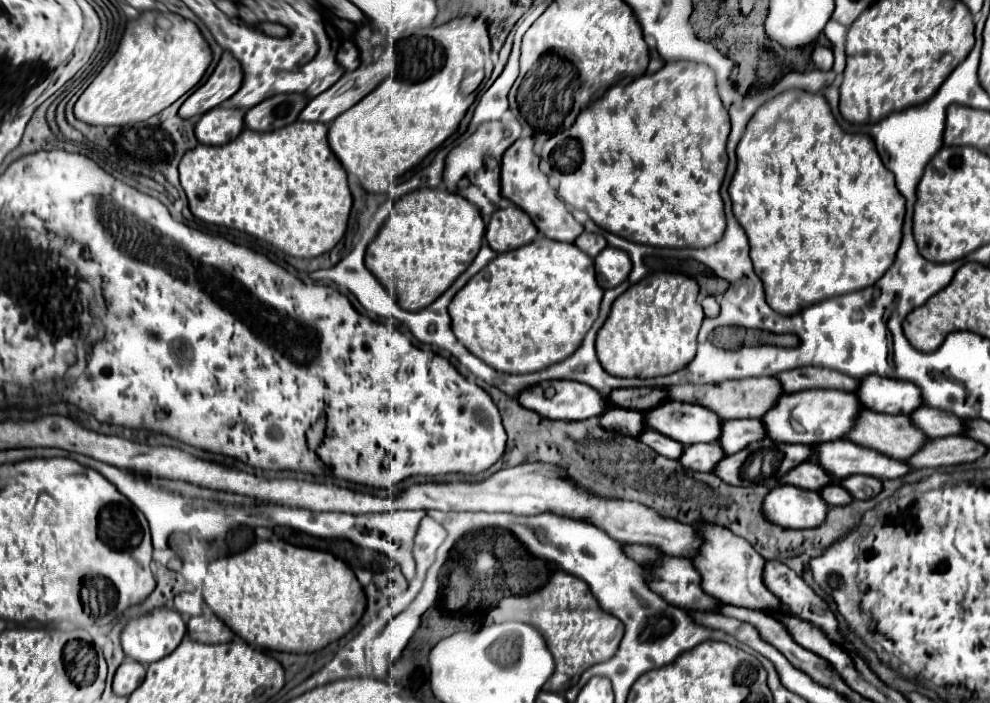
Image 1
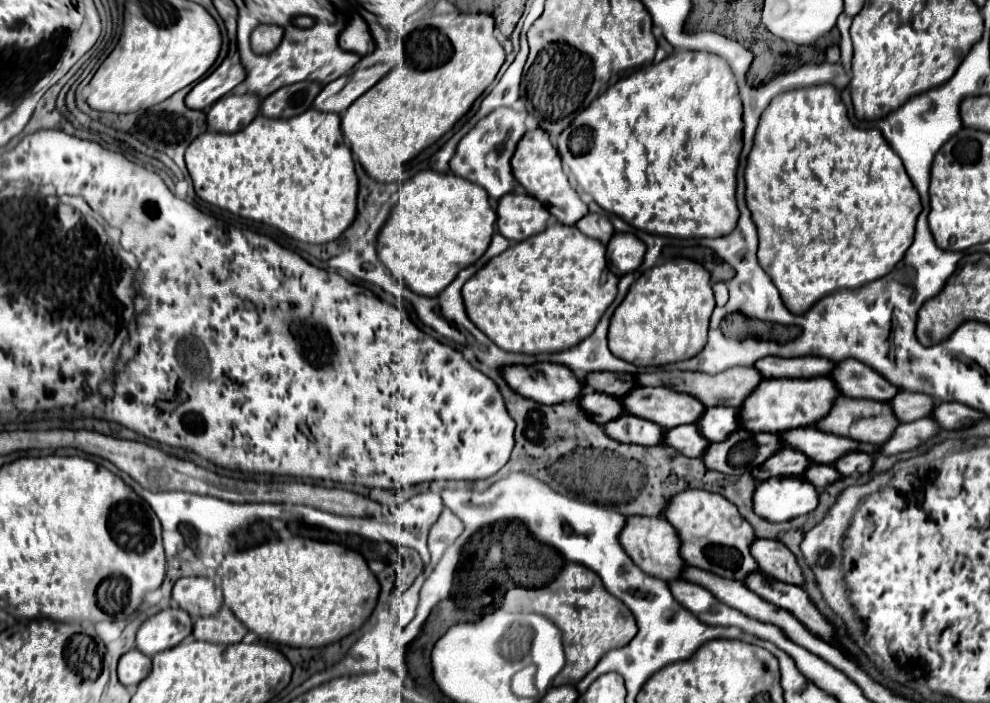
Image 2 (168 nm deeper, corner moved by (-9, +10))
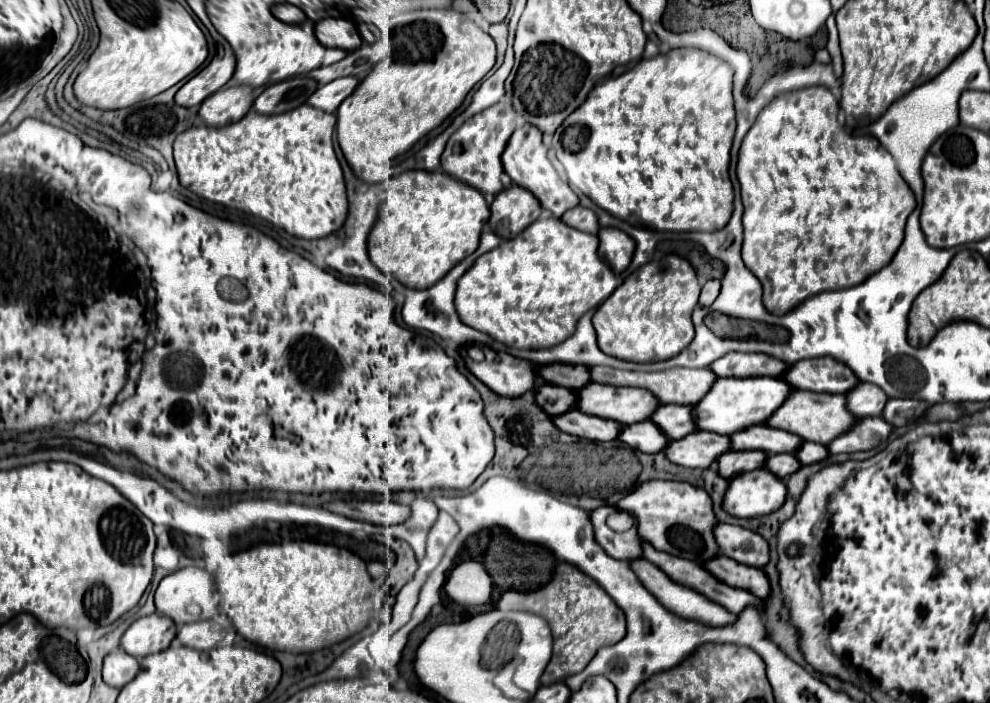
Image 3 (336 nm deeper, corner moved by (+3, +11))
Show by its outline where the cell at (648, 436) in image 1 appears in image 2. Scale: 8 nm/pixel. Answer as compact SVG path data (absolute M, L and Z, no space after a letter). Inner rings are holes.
M624 414L622 418L608 422L604 430L608 436L612 436L618 442L632 442L642 446L660 444L660 438L664 438L664 428L644 418L636 418L632 414Z

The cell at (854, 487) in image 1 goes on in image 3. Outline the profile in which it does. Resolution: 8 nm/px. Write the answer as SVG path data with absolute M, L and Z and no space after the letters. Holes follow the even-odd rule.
M804 441L794 455L802 465L810 465L810 463L816 463L816 461L822 461L824 457L828 457L828 449L824 445Z

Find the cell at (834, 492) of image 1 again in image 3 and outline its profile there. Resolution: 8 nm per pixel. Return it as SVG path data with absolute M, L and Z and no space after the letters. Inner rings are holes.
M768 455L764 461L764 467L770 469L770 473L774 473L776 477L784 479L788 475L792 475L794 471L800 469L800 463L796 461L796 457L790 455Z

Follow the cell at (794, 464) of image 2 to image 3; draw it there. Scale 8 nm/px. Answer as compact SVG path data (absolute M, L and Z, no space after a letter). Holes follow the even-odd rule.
M730 451L716 461L716 471L724 479L734 479L740 473L764 467L766 455L762 451Z

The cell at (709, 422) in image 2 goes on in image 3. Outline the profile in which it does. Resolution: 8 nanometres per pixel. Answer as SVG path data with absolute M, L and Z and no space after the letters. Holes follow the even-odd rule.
M660 405L650 421L654 421L654 425L672 439L680 439L688 433L696 431L694 419L692 419L692 407L688 405Z

